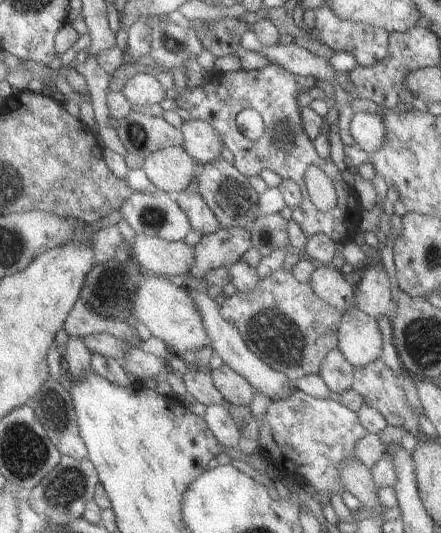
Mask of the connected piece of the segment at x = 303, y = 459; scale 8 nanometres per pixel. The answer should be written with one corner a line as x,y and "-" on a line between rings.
295,390
286,400
269,402
267,415
263,419
246,416
242,437
255,440
259,452
266,458
273,472
294,478
300,484
315,487
321,495
325,512
330,511
330,493
343,493
339,483
338,463
343,460
357,460
354,447
361,436
368,433
361,426
357,412
345,407
336,398
319,399
301,390

